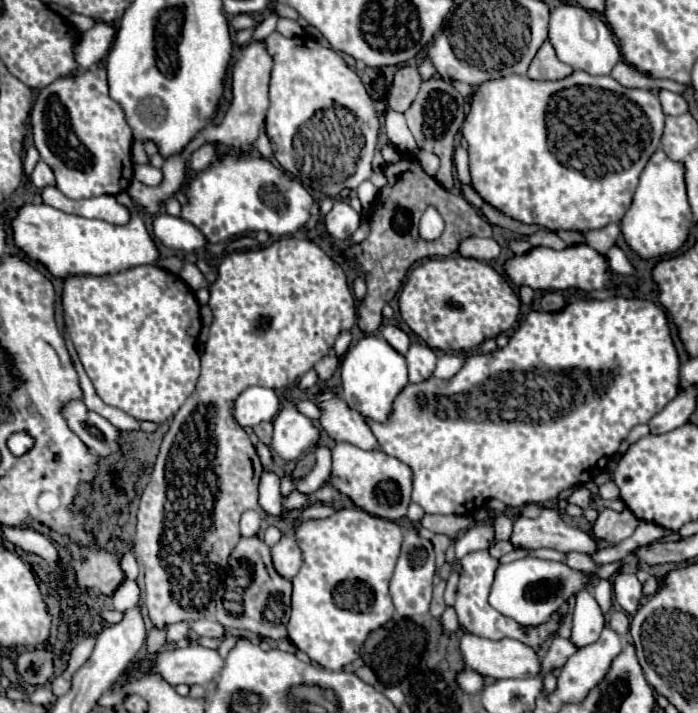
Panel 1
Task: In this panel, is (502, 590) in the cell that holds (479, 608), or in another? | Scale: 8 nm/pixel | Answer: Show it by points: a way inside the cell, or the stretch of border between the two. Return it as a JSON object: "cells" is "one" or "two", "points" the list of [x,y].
{"cells":"two","points":[[501,564],[497,567],[488,598],[490,606],[498,610],[500,614],[519,622],[522,626],[537,626],[548,620]]}

